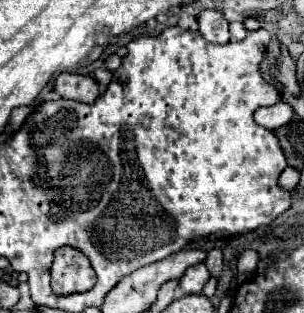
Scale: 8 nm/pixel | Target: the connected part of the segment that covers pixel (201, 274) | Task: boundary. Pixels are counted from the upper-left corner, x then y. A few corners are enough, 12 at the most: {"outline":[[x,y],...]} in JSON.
{"outline":[[203,263],[193,265],[179,279],[185,295],[201,293],[209,281]]}

